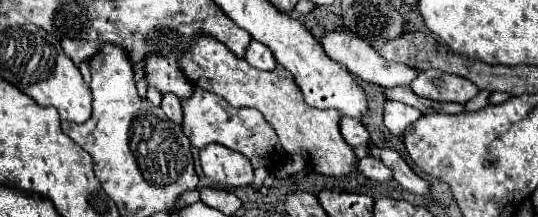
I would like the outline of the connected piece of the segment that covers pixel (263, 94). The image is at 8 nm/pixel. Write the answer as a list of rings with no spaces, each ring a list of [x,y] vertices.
[[[198,36],[192,48],[180,58],[180,64],[186,76],[198,88],[222,96],[230,106],[260,110],[266,122],[276,130],[282,148],[288,154],[302,156],[306,160],[306,166],[310,166],[314,172],[334,178],[344,178],[352,172],[358,172],[358,156],[340,134],[340,112],[308,106],[292,74],[288,74],[288,70],[282,66],[276,66],[272,72],[256,70],[246,60],[236,58],[224,44],[210,36]]]

